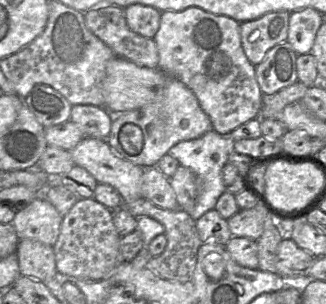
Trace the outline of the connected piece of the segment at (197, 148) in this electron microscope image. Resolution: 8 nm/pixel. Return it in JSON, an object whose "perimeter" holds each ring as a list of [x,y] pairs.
{"perimeter":[[[213,130],[206,132],[199,138],[178,142],[168,150],[167,154],[175,158],[180,166],[187,167],[201,180],[201,193],[190,213],[194,221],[198,220],[206,212],[215,209],[219,197],[225,192],[222,170],[224,165],[228,163],[231,151],[233,150],[231,149],[229,137],[224,137]]]}

